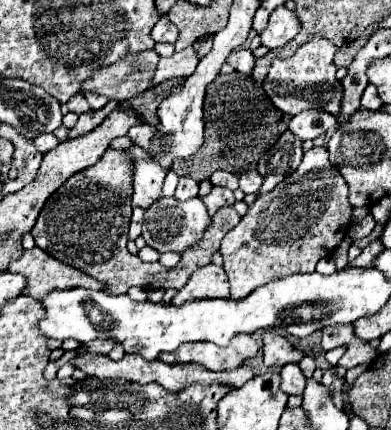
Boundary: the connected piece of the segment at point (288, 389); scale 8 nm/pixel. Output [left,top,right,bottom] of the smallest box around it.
[280,364,306,394]

